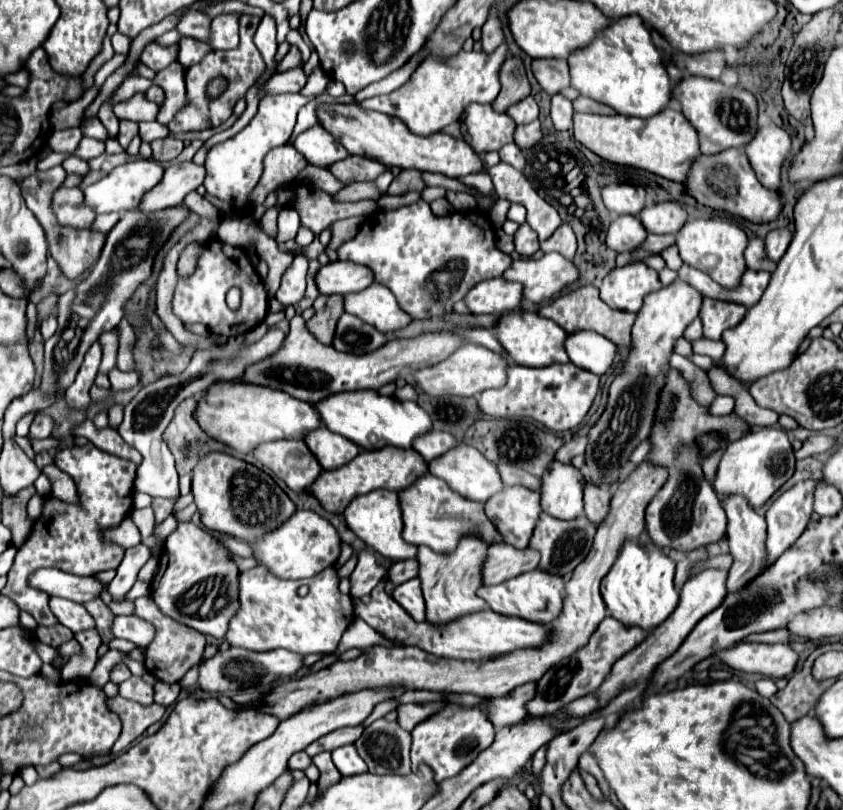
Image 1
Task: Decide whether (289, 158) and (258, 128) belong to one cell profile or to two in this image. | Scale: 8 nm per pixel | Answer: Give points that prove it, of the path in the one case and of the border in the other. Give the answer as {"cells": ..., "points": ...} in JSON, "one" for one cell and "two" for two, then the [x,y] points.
{"cells":"two","points":[[253,205],[251,203],[251,195],[264,173],[264,158],[274,148],[287,145]]}

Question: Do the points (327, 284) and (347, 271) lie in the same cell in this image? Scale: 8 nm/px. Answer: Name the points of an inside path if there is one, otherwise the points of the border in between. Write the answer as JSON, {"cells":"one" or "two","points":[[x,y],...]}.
{"cells":"one","points":[[333,273]]}

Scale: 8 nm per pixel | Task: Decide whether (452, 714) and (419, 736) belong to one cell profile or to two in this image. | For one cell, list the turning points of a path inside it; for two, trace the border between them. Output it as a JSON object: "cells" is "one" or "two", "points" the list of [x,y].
{"cells":"one","points":[[433,724]]}

